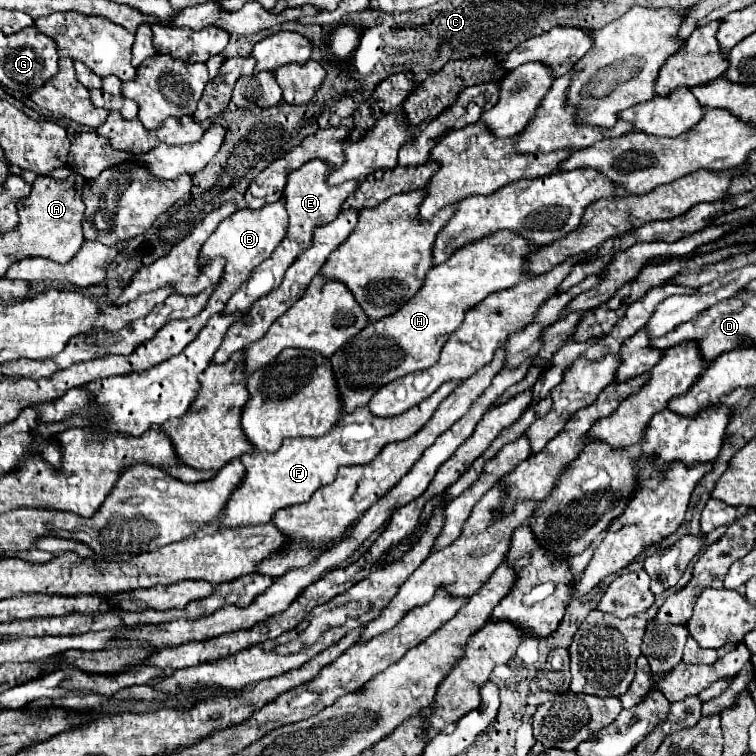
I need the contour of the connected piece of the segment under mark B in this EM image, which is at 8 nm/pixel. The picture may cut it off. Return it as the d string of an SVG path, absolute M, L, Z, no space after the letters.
M283 200L273 202L271 206L263 206L263 210L243 208L243 210L237 210L235 214L231 214L229 218L225 218L217 226L217 230L207 238L207 242L201 248L201 256L199 256L199 266L209 264L215 258L225 258L227 260L223 276L221 276L221 282L215 286L213 294L209 296L203 314L219 314L219 312L223 312L227 300L249 278L251 270L273 254L273 250L283 240L285 232L287 232L287 212L285 212L285 206L283 206Z

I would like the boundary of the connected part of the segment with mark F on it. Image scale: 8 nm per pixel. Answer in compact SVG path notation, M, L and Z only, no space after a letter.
M447 382L447 386L441 386L427 402L419 402L415 410L409 410L407 414L401 414L399 418L375 418L371 416L369 408L359 408L355 414L347 414L339 420L339 426L331 428L321 438L287 438L283 440L281 448L275 454L247 454L241 458L245 466L245 478L235 488L235 492L229 496L227 506L223 508L219 522L215 522L215 530L225 528L237 528L237 526L257 526L271 522L273 514L279 508L293 506L307 502L311 494L321 488L323 484L331 484L335 480L337 468L347 464L367 464L373 458L379 456L383 446L389 442L407 440L413 434L417 434L423 424L433 416L441 400L445 400L453 390L455 382Z

